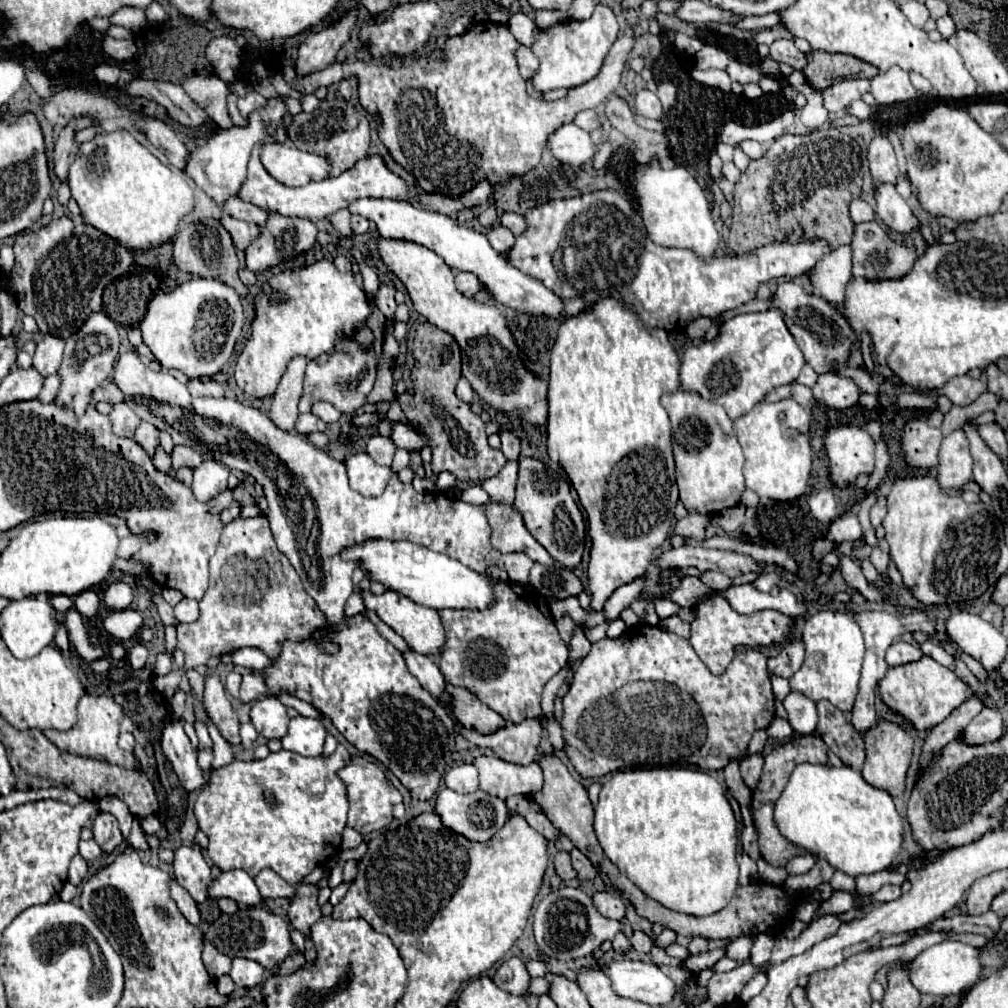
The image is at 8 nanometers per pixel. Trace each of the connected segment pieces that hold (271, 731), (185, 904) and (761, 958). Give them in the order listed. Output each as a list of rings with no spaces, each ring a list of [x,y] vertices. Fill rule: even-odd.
[[[265,696],[259,698],[251,708],[251,724],[267,740],[283,738],[287,734],[289,716],[285,706],[275,696]]]
[[[171,878],[169,890],[171,890],[171,896],[173,896],[173,900],[177,902],[179,910],[183,912],[183,916],[185,916],[191,924],[197,926],[197,924],[201,922],[201,916],[199,916],[199,912],[197,912],[197,904],[195,904],[195,900],[191,898],[191,894],[189,894],[175,878]]]
[[[759,934],[759,936],[755,938],[753,950],[751,950],[751,962],[753,962],[755,966],[765,964],[765,962],[769,960],[769,954],[771,954],[771,950],[773,950],[773,944],[775,944],[775,940],[773,940],[769,934]]]

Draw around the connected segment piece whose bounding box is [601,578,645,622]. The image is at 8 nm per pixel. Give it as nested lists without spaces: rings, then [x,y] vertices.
[[[645,578],[635,580],[633,584],[625,584],[625,586],[617,588],[617,590],[609,596],[609,600],[605,602],[605,606],[603,606],[603,610],[601,610],[603,616],[605,616],[605,620],[611,622],[611,620],[619,618],[619,614],[641,594],[643,584],[645,584]]]

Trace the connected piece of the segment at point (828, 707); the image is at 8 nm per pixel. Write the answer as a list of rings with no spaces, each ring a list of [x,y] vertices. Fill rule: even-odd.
[[[827,700],[817,702],[817,714],[819,714],[817,732],[831,748],[831,752],[853,770],[861,770],[865,762],[865,746],[863,738],[855,732],[851,722],[847,722],[843,712]]]

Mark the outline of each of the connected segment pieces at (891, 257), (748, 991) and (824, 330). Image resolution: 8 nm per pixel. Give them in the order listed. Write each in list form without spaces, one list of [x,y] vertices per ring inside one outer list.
[[[875,220],[855,226],[851,246],[853,276],[903,276],[917,258],[913,248],[893,242]]]
[[[759,972],[757,976],[753,976],[751,978],[751,982],[743,988],[743,992],[741,992],[741,1002],[745,1004],[745,1002],[749,1002],[753,996],[757,996],[763,988],[765,988],[765,984],[767,984],[767,974],[765,972]]]
[[[783,282],[783,284],[777,286],[777,290],[773,294],[771,308],[781,310],[789,332],[793,334],[793,338],[799,344],[805,360],[815,368],[817,374],[833,372],[829,368],[829,364],[833,360],[843,362],[843,364],[847,362],[847,356],[851,352],[851,344],[855,340],[855,332],[851,330],[849,322],[833,308],[833,304],[829,304],[827,300],[807,292],[803,286],[795,284],[795,282]]]

